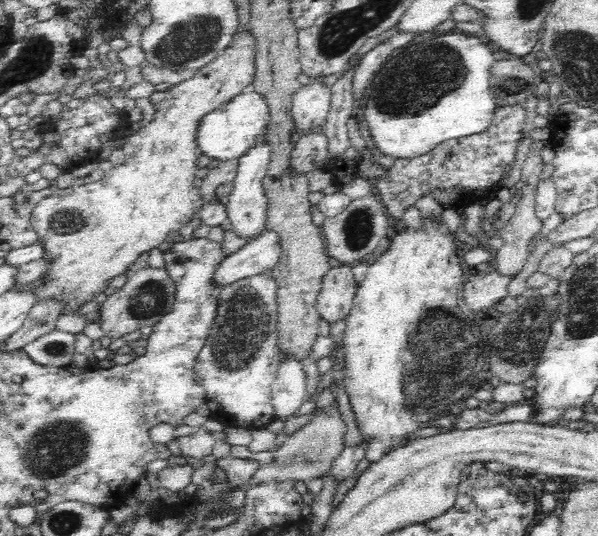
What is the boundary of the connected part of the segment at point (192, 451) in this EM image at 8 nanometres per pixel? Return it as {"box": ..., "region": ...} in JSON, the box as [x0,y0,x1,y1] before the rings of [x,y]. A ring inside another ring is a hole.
{"box":[176,418,225,458],"region":[[[208,418],[203,425],[195,428],[192,435],[179,436],[176,438],[180,453],[185,458],[196,458],[211,454],[211,451],[217,443],[213,435],[224,432],[225,426],[218,421]]]}

